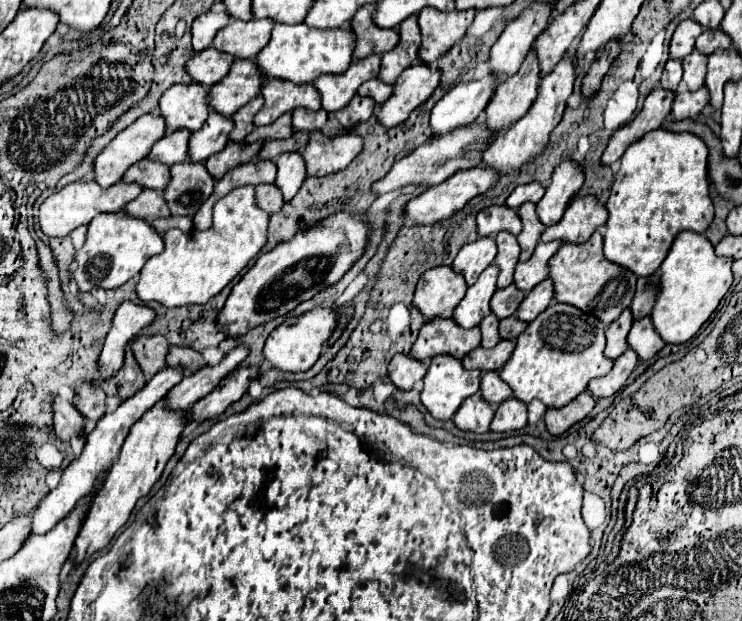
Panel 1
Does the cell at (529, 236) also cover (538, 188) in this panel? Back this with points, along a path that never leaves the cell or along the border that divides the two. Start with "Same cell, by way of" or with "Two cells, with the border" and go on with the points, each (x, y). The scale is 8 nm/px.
Two cells, with the border (518, 210), (524, 203), (527, 202), (534, 202), (537, 204)

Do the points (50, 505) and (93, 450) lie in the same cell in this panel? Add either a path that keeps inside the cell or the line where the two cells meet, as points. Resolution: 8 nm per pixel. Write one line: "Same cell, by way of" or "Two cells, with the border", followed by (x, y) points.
Same cell, by way of (78, 480)

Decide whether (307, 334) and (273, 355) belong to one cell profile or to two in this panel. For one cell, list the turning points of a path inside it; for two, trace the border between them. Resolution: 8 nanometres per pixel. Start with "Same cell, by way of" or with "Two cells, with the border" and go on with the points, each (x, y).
Same cell, by way of (290, 340)

